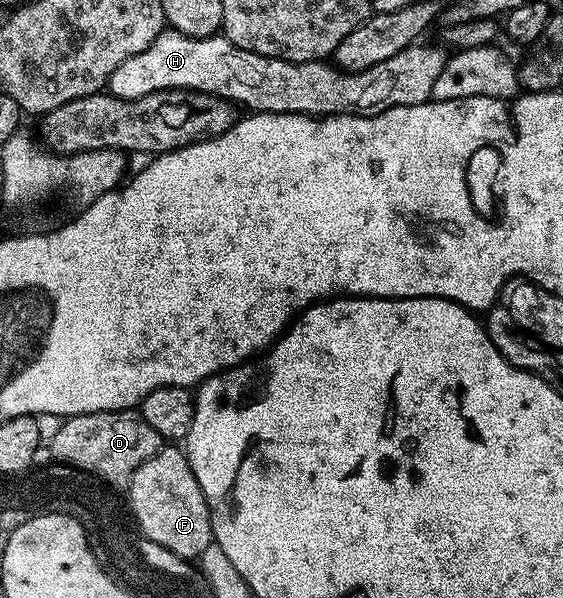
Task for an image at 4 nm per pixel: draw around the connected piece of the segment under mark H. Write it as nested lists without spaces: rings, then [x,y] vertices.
[[[165,31],[157,35],[146,51],[126,59],[126,63],[122,63],[122,67],[110,75],[106,89],[122,99],[138,99],[163,89],[193,89],[226,99],[237,107],[245,105],[248,108],[245,110],[257,113],[304,113],[308,117],[334,117],[350,113],[357,117],[372,117],[394,107],[420,105],[431,98],[434,83],[448,61],[449,54],[443,48],[435,49],[432,45],[424,44],[417,43],[409,49],[398,51],[398,55],[374,63],[366,70],[343,72],[327,60],[283,61],[280,57],[263,57],[230,43],[223,35],[187,37],[175,31]]]

